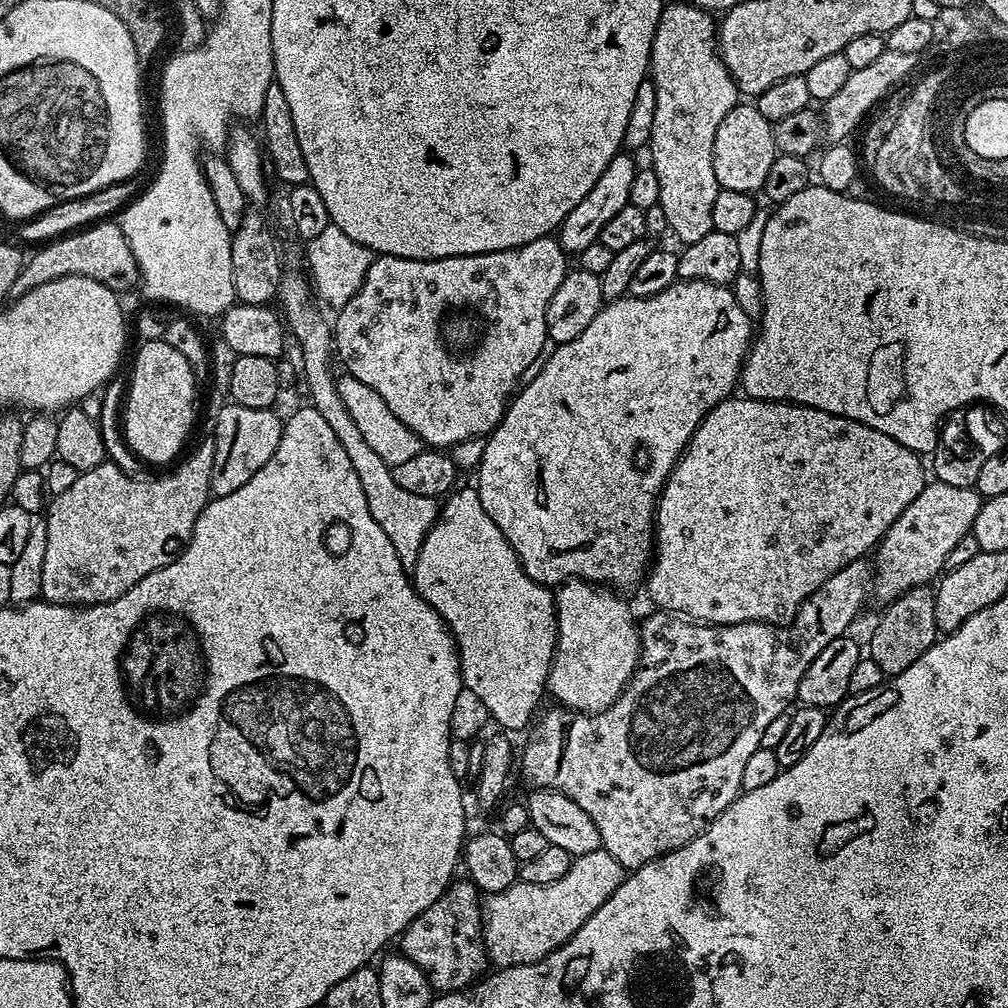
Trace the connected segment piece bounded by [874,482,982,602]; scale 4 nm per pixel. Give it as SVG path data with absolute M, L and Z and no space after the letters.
M925 483L918 498L902 510L900 517L892 523L890 530L886 530L874 549L874 589L877 598L891 602L910 590L931 585L945 571L944 563L953 546L971 533L981 503L982 497L975 488Z

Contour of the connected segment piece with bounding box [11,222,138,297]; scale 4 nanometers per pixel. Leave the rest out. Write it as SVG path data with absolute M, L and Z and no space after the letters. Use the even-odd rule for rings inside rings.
M96 222L83 230L71 231L67 235L53 239L35 250L37 252L33 256L29 255L24 261L24 267L20 269L11 291L13 297L34 290L34 286L40 286L63 276L89 276L101 280L106 287L117 294L125 294L124 292L130 291L132 287L137 287L136 259L119 223Z

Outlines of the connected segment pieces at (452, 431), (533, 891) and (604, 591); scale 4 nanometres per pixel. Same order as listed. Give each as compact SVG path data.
M555 235L543 236L534 242L526 242L521 248L498 250L490 254L474 254L473 256L451 256L437 260L411 260L397 256L377 255L372 261L370 270L366 270L366 278L362 286L335 313L334 320L334 352L344 363L343 371L349 376L358 378L365 386L370 386L394 410L394 418L407 426L420 441L436 450L448 450L464 440L475 440L487 437L493 432L504 417L504 411L517 391L518 385L525 379L531 369L534 358L542 350L543 343L548 339L546 330L546 306L550 306L550 298L554 298L554 290L562 286L562 278L570 270L569 253L564 251L559 239Z
M606 851L582 854L573 859L570 870L546 886L517 882L506 890L493 892L483 905L484 949L496 968L526 966L558 950L618 890L625 868Z
M565 580L563 584L555 589L554 599L556 602L556 653L552 656L552 665L548 671L547 691L552 692L552 696L557 705L562 708L570 708L573 712L604 712L607 710L622 693L624 687L630 682L630 678L635 674L636 668L640 664L640 629L638 620L632 617L632 612L628 609L628 604L623 600L619 591L602 584L591 584L589 580Z

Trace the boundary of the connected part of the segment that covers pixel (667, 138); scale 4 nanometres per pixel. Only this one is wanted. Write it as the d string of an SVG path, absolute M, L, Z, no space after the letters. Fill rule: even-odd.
M665 3L652 43L650 79L654 82L656 95L654 109L654 130L650 134L647 151L652 152L650 167L658 174L658 212L664 215L668 228L680 239L681 245L699 242L712 229L714 200L721 190L714 174L714 134L730 110L738 103L738 89L730 70L720 56L718 24L713 13L694 6Z

